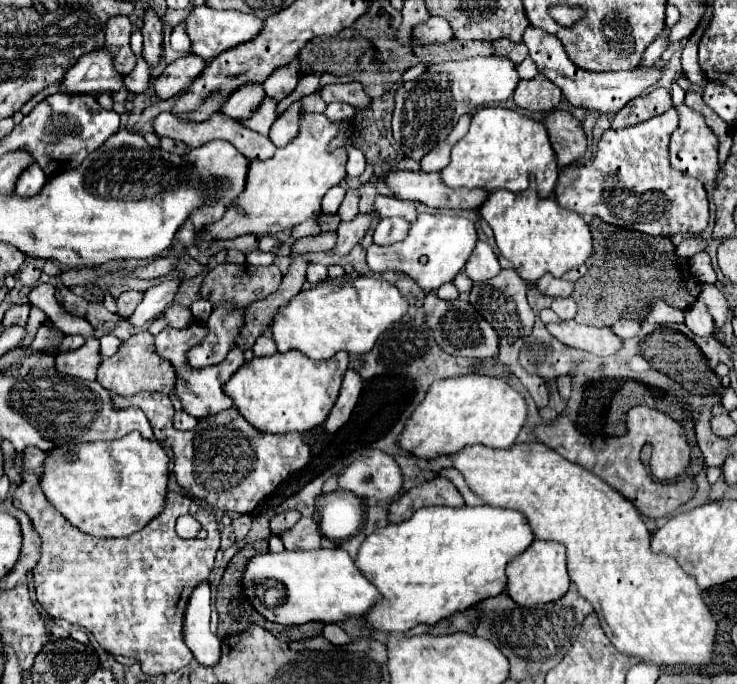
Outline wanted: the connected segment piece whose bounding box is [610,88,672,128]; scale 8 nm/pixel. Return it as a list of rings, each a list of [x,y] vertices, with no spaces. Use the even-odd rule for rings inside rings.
[[[654,88],[650,94],[638,96],[638,98],[630,100],[624,108],[620,108],[612,116],[610,126],[612,128],[628,128],[628,126],[634,126],[638,122],[650,120],[652,116],[664,114],[670,106],[672,106],[670,92],[666,88]]]

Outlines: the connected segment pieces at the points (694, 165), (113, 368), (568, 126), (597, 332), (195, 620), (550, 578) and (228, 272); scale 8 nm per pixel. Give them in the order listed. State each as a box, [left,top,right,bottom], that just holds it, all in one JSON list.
[[670,104,720,184],[96,332,176,396],[544,110,588,168],[546,320,622,356],[184,584,220,666],[506,540,570,606],[200,264,282,308]]

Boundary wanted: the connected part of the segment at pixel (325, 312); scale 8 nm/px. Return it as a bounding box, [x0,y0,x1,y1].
[272,276,408,360]

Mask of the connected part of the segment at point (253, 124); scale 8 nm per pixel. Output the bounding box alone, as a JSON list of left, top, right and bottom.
[238,96,278,136]

